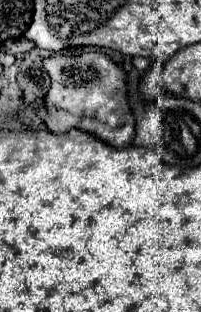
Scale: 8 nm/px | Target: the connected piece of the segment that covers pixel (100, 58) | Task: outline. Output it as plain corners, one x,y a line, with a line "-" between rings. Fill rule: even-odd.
99,52
79,56
55,54
45,60
45,70
51,76
51,88
39,116
51,132
65,134
71,128
79,128
115,148
133,144
135,120
125,98
125,72
109,56

